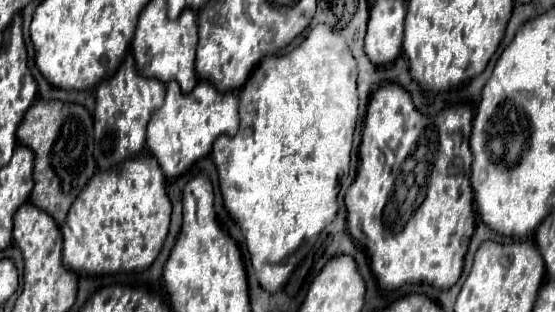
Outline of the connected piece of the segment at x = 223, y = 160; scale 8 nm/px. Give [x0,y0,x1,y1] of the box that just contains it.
[212,24,358,294]

